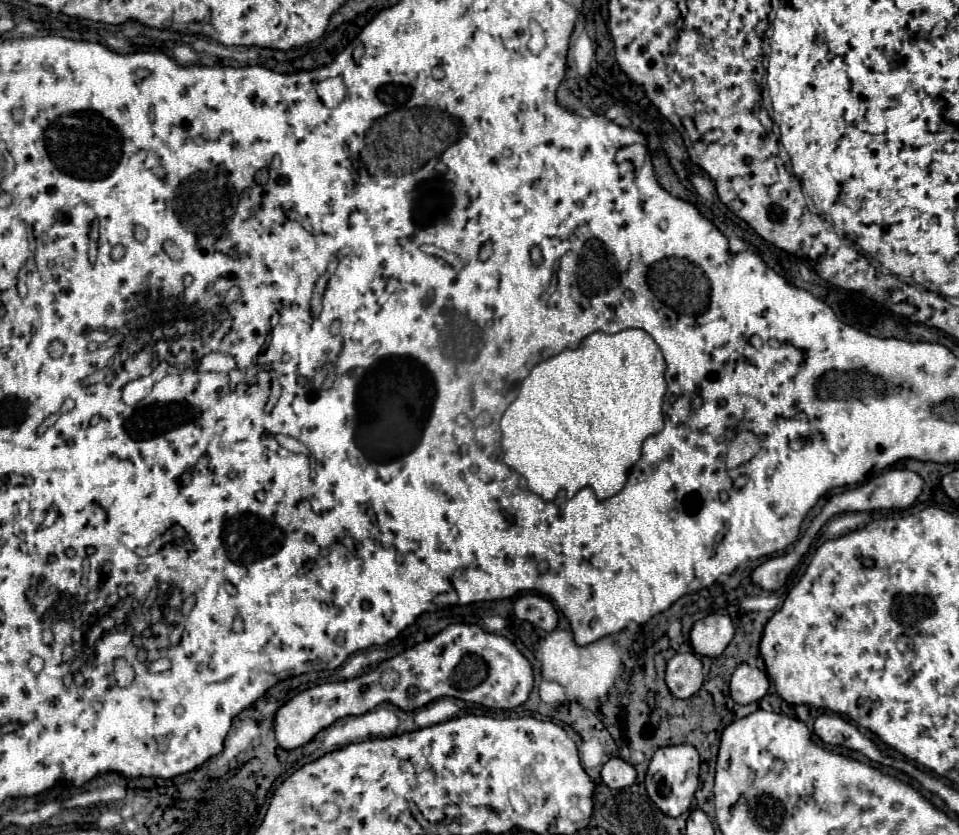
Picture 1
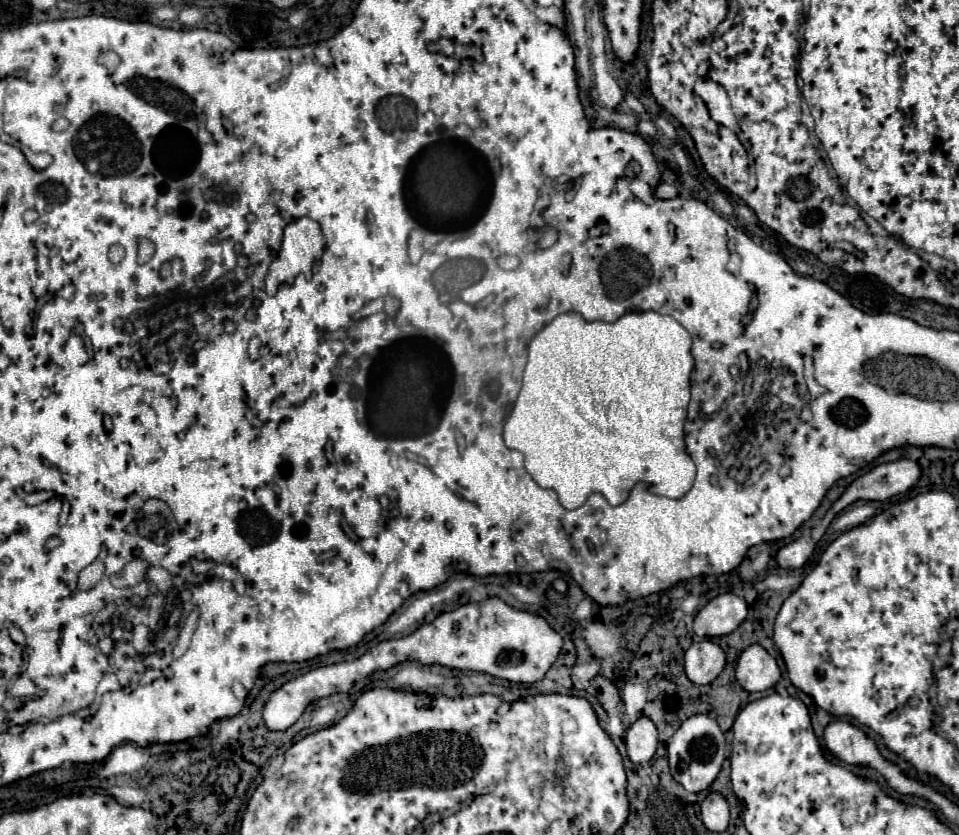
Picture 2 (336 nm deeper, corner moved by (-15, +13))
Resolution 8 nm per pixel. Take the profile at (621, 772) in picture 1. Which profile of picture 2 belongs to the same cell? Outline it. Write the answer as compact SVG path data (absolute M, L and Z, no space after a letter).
M640 717L626 733L626 753L632 763L646 763L658 747L656 725L648 717Z

